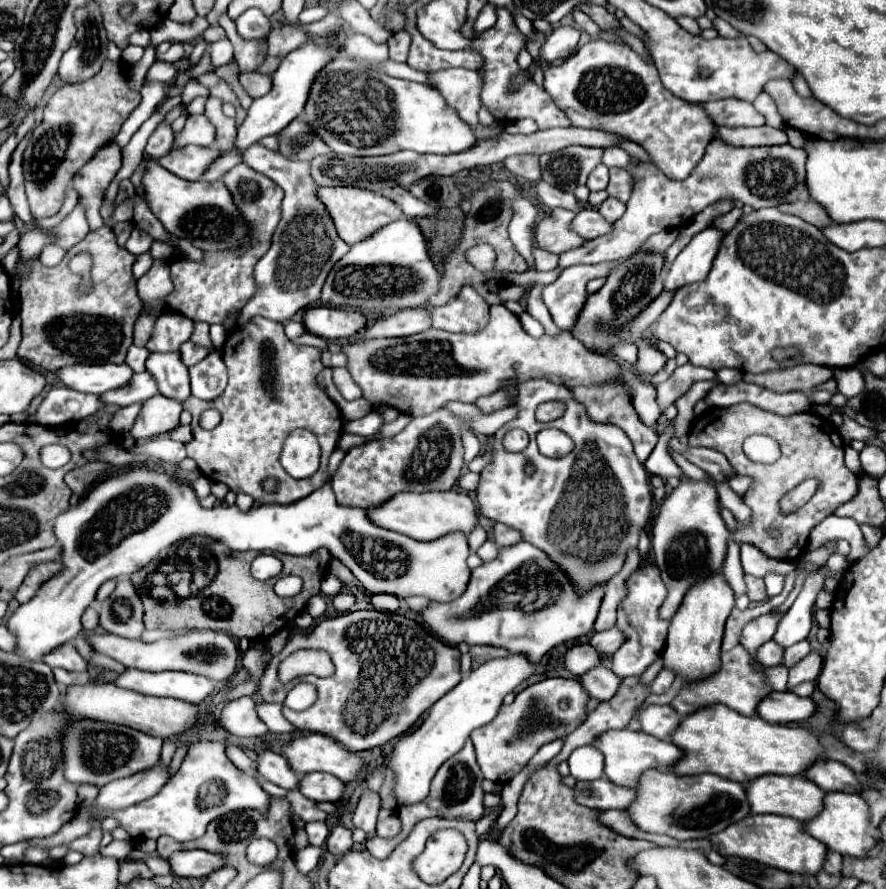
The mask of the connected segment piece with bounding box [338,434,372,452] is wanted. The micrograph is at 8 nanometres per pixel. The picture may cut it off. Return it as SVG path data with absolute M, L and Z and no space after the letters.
M342 434L342 436L340 436L338 446L340 446L344 452L348 452L352 446L364 444L364 442L368 442L368 440L372 440L372 438L354 438L354 436L350 436L350 434Z

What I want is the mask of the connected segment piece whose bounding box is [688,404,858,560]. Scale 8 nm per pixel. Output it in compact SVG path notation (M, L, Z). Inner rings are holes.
M734 404L718 410L712 408L694 420L688 446L704 446L718 450L728 458L736 474L752 476L756 480L754 488L744 494L744 502L752 508L752 526L744 528L738 524L734 540L738 544L758 544L758 548L770 558L794 560L802 556L808 548L808 536L812 528L818 526L826 516L834 514L840 504L846 504L858 494L858 478L844 466L844 440L828 418L822 418L812 412L778 416L774 412L760 410L754 404ZM752 434L772 436L780 444L782 456L774 464L758 464L748 460L742 452L742 442ZM806 478L820 480L818 492L798 512L784 516L778 510L778 500L781 500L782 494L786 494ZM772 530L778 530L778 536L772 536ZM792 548L794 552L790 552Z

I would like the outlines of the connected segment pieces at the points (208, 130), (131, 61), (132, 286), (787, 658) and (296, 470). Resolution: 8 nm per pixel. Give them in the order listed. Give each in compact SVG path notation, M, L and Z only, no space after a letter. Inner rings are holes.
M188 116L180 133L175 134L174 146L181 148L189 144L210 146L214 142L214 126L204 116Z
M128 46L122 50L122 57L124 61L129 65L134 65L138 62L144 54L144 48L140 46Z
M102 226L94 232L88 232L84 240L80 240L74 248L70 248L58 266L46 268L40 262L34 262L34 266L26 270L26 278L20 290L22 342L18 346L18 358L28 360L30 364L44 368L48 372L54 372L66 364L104 364L104 362L124 364L126 352L134 338L134 324L142 312L142 300L138 298L136 292L136 278L132 276L134 260L136 260L134 254L116 244L114 232L108 226ZM78 252L92 252L92 262L94 262L92 264L94 288L84 296L78 296L80 276L68 268L70 258L76 256Z
M802 640L802 642L798 642L798 644L790 646L790 648L786 648L784 658L782 658L782 666L792 668L792 666L798 664L798 662L808 654L808 652L810 652L810 644L808 644L806 640Z
M296 430L288 436L280 456L282 466L294 478L312 476L320 464L320 446L308 430Z

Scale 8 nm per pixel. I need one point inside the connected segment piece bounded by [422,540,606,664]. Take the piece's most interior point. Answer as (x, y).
(522, 600)

